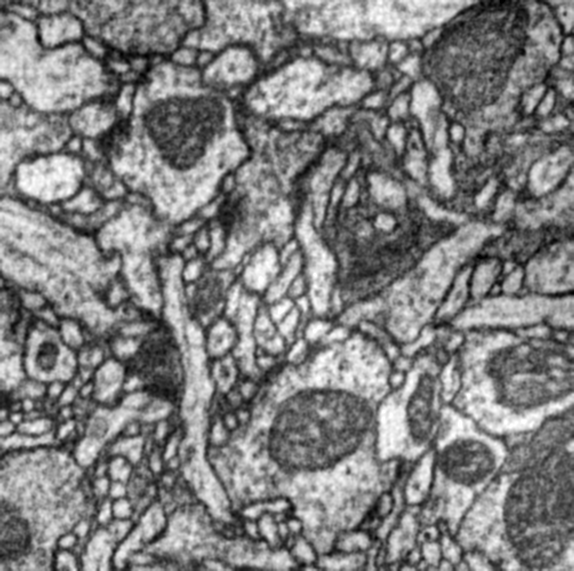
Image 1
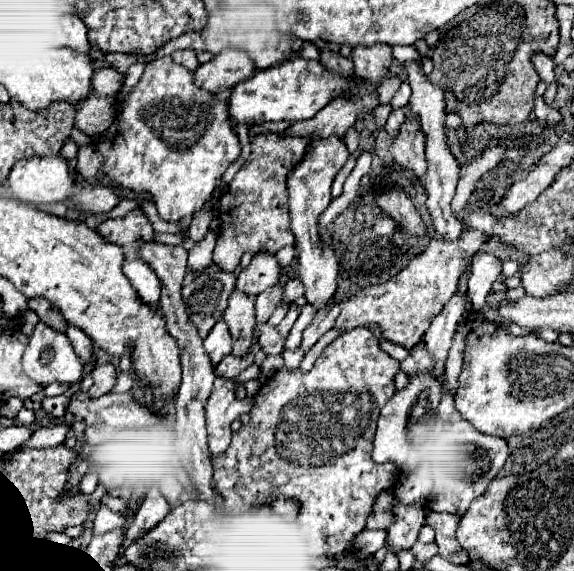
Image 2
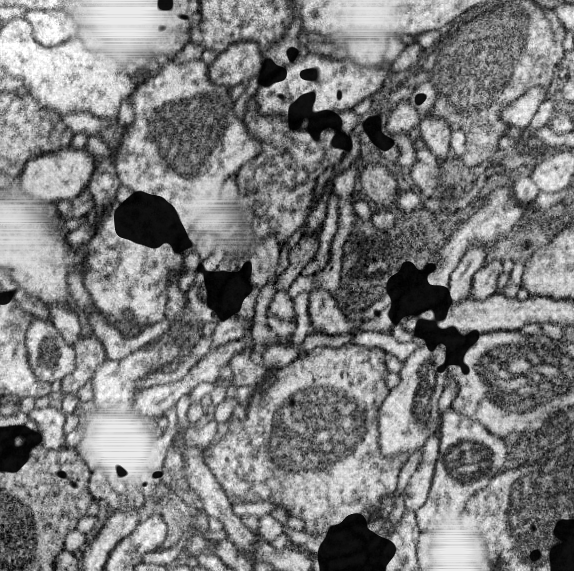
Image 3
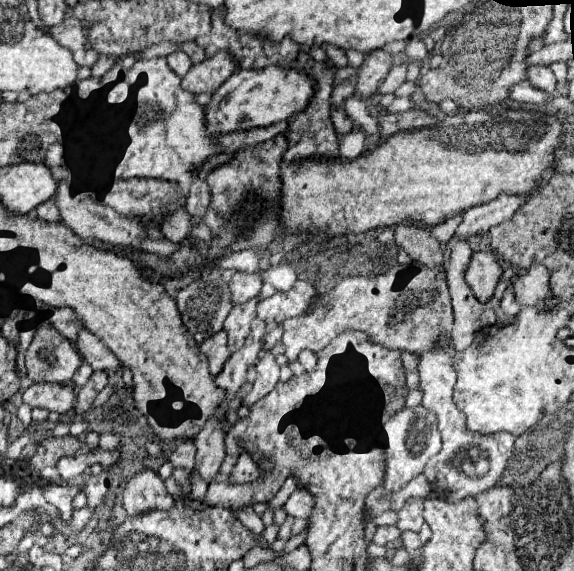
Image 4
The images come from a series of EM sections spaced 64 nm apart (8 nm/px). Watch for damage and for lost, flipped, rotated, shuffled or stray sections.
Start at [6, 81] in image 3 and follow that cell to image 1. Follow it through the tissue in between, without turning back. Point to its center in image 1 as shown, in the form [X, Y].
[2, 89]

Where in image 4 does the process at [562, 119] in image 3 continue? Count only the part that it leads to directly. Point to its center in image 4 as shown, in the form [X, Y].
[524, 93]

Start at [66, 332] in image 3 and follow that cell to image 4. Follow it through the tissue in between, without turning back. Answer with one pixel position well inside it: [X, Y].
[93, 351]

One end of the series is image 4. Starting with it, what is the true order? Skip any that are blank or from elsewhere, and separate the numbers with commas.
4, 2, 1, 3

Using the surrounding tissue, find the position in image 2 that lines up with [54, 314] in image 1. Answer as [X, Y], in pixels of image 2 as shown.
[54, 314]

